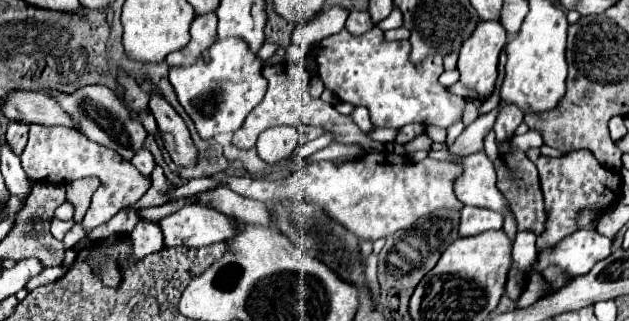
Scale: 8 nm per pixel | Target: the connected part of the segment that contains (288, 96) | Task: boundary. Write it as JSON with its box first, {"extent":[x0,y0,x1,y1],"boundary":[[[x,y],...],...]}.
{"extent":[233,63,385,153],"boundary":[[[281,63],[275,65],[265,65],[262,69],[262,75],[269,83],[267,93],[263,97],[263,101],[255,107],[255,111],[251,111],[243,123],[243,127],[239,131],[235,131],[233,135],[233,145],[239,149],[251,149],[255,147],[255,141],[259,137],[259,133],[263,133],[269,127],[275,125],[291,125],[291,127],[323,127],[327,133],[333,135],[335,143],[343,143],[343,145],[361,145],[367,153],[371,151],[385,151],[383,143],[377,143],[373,139],[369,139],[355,123],[351,117],[339,115],[335,111],[333,105],[325,105],[321,99],[313,99],[309,95],[309,79],[311,73],[303,63]]]}

